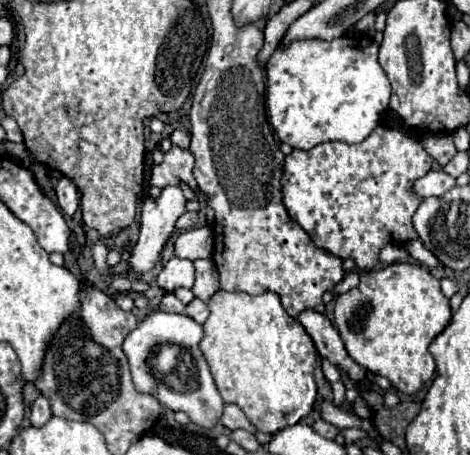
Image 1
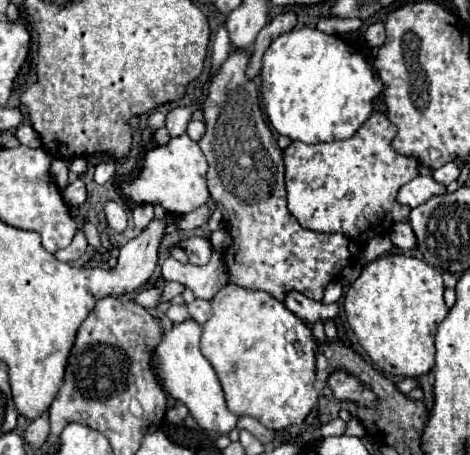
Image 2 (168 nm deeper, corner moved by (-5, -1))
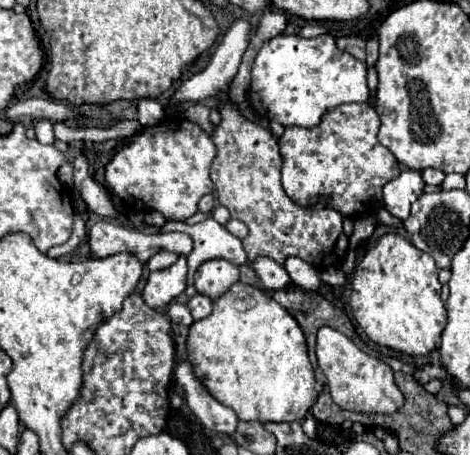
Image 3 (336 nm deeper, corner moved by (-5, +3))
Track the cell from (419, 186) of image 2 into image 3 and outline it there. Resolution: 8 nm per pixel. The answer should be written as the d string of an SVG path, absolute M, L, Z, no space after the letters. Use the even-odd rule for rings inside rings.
M403 169L399 177L395 177L383 187L383 205L391 215L407 219L411 203L423 195L423 189L425 181L421 173L413 169Z

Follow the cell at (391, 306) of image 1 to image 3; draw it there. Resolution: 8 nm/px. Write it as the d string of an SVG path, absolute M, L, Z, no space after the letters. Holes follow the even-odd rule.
M391 233L369 247L355 269L353 289L349 297L351 313L363 333L377 345L393 351L425 357L441 339L445 327L445 307L439 299L439 269L429 255L413 247L403 235Z

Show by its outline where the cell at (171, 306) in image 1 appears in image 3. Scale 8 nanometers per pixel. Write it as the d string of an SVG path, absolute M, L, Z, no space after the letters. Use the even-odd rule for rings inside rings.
M171 303L169 305L169 317L173 323L179 323L179 325L191 325L193 323L193 317L187 309L187 305L181 305L181 303Z

